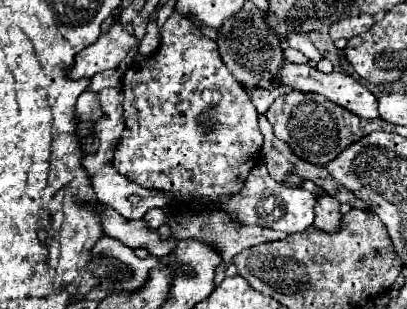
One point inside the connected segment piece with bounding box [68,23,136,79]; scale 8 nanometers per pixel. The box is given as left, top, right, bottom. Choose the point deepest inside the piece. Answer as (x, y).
(110, 48)

